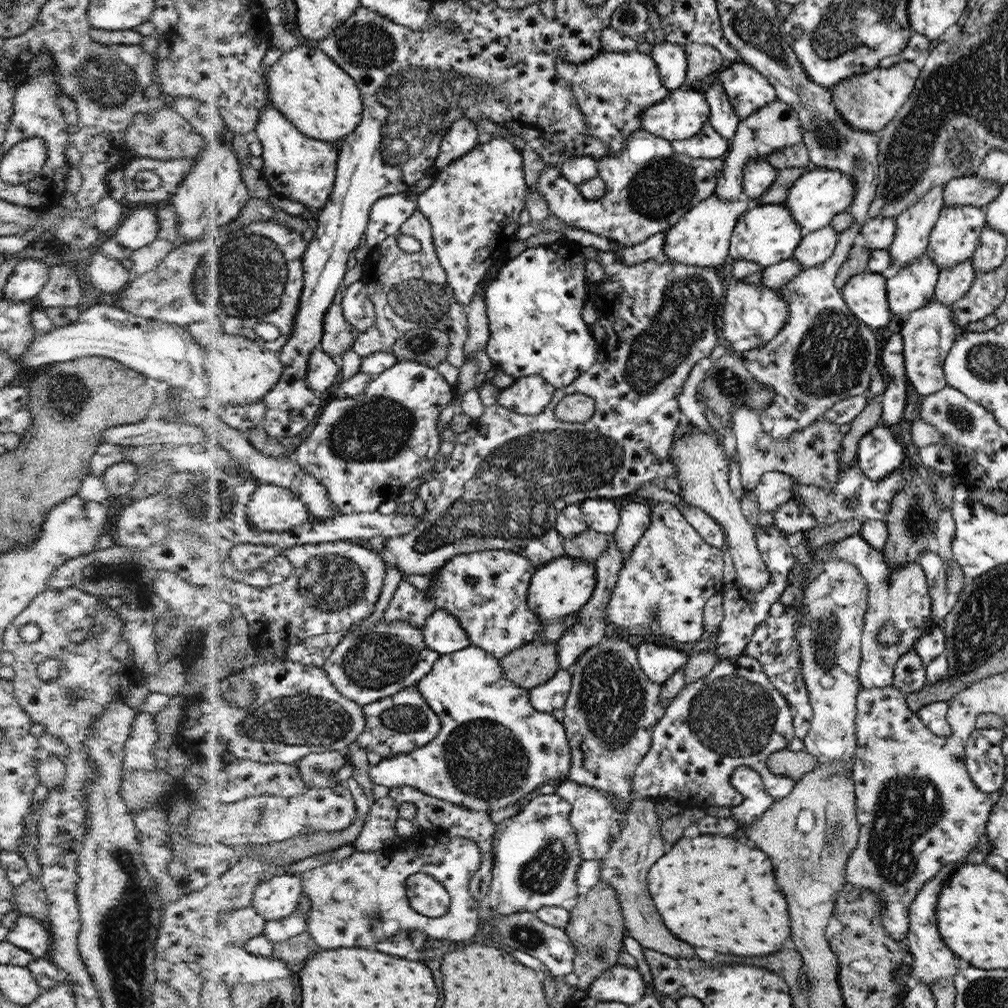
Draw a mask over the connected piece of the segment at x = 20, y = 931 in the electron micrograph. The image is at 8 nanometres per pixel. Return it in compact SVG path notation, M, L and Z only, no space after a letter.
M21 913L5 939L36 958L49 956L51 934L47 926L32 916Z

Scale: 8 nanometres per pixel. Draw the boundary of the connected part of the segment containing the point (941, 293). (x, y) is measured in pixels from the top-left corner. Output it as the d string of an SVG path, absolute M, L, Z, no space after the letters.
M972 258L952 267L939 269L939 280L935 287L934 298L952 306L952 304L968 294L976 277Z

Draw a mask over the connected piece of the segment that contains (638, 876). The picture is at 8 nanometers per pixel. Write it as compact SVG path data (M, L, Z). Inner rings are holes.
M642 795L642 798L633 797L630 800L630 807L623 816L623 826L619 836L610 845L611 848L602 859L601 880L611 886L621 904L623 922L626 934L632 936L643 948L650 948L656 952L662 952L666 956L676 958L699 958L694 946L678 940L668 932L664 922L660 920L660 914L656 912L652 898L648 894L646 874L656 864L658 858L664 856L664 840L660 832L661 820L656 814L655 801L650 797Z

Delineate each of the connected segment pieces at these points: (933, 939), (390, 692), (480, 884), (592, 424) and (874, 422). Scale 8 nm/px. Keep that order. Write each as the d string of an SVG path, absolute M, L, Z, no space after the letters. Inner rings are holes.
M968 858L959 862L952 862L944 866L939 871L935 879L930 880L921 890L918 896L912 901L910 907L910 931L907 933L906 943L912 960L913 983L924 984L931 988L933 984L938 984L940 978L955 978L956 973L964 964L958 960L954 953L940 938L938 932L938 918L936 918L936 906L938 898L942 892L942 886L955 874L961 865L969 864ZM960 964L960 966L958 966Z
M398 620L378 623L346 635L327 658L324 667L344 696L368 706L420 684L443 656L427 644L422 627L408 620Z
M402 785L391 789L392 797L403 802L412 802L418 808L416 820L418 825L426 828L427 832L437 832L452 838L470 838L472 842L478 846L482 854L482 863L478 867L475 876L470 881L470 892L476 900L483 900L486 894L491 892L490 884L494 879L494 868L496 867L496 848L494 834L494 821L490 819L490 811L476 811L476 809L468 809L464 805L456 805L452 801L444 800L440 797L432 796L430 793L418 789L418 787L410 785Z
M616 247L598 251L598 264L604 268L604 274L607 278L598 281L600 290L596 292L596 310L598 314L598 324L606 331L606 338L601 346L601 351L590 370L569 386L559 388L555 391L555 396L547 409L537 416L527 416L522 413L511 412L510 409L503 408L499 405L488 406L485 412L472 422L472 426L457 434L454 441L455 450L451 454L451 459L446 464L445 469L434 477L431 481L420 485L416 491L417 496L427 505L427 514L423 516L420 528L410 532L410 534L401 537L392 537L388 542L388 548L382 553L382 557L388 563L388 570L398 565L400 571L406 575L432 575L440 568L450 564L456 556L460 554L470 554L470 552L484 552L486 550L512 550L519 553L520 556L527 557L537 568L550 562L552 559L560 558L566 554L563 546L563 540L558 534L555 527L556 516L566 507L572 504L581 504L587 499L605 499L605 498L625 498L631 492L636 492L644 486L658 484L660 478L666 480L670 476L676 476L676 465L672 463L671 452L675 441L675 431L679 427L682 410L679 408L678 397L681 394L682 387L690 378L692 370L697 363L702 362L702 358L709 358L710 352L718 346L718 334L716 334L716 314L718 314L718 302L724 296L722 280L714 267L700 267L698 265L688 265L676 263L676 261L664 261L663 259L648 259L646 261L626 265L620 256L616 255ZM584 394L592 398L595 403L595 412L592 418L584 423L566 422L555 416L556 406L567 395Z
M881 398L869 400L864 411L851 422L852 428L845 434L846 438L843 440L844 466L850 466L850 468L857 466L859 441L880 424L881 400Z

